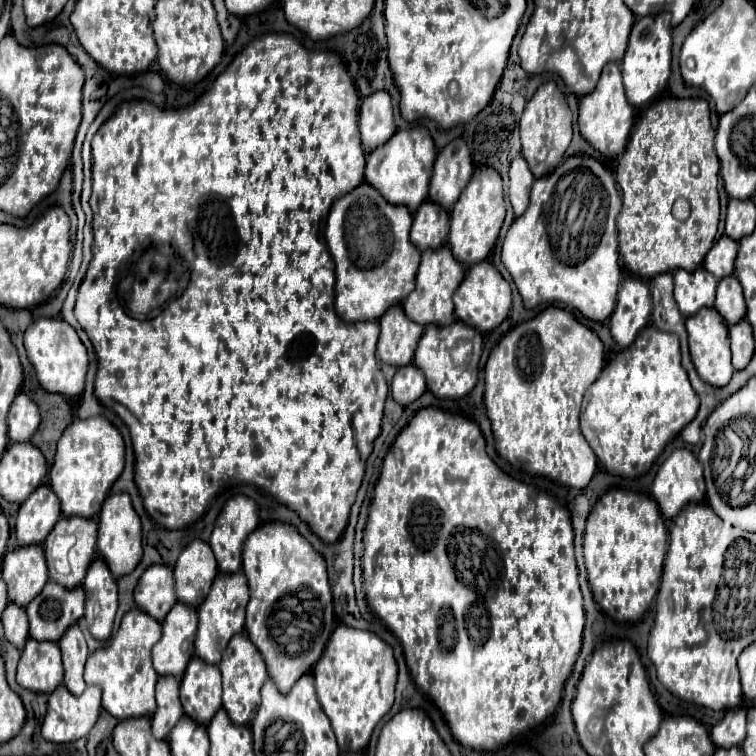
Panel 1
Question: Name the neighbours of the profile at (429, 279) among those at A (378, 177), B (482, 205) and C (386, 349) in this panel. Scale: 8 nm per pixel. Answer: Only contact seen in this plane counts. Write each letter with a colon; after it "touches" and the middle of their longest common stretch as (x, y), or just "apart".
A: apart
B: touches (455, 257)
C: touches (411, 318)

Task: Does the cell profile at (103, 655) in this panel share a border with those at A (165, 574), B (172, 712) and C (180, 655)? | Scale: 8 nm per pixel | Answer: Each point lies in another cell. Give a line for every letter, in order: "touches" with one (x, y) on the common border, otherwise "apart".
A: touches (148, 614)
B: touches (154, 696)
C: touches (152, 649)

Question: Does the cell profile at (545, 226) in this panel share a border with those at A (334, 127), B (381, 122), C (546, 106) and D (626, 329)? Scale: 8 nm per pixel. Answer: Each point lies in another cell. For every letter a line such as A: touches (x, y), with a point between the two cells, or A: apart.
A: apart
B: apart
C: touches (551, 170)
D: touches (616, 298)

